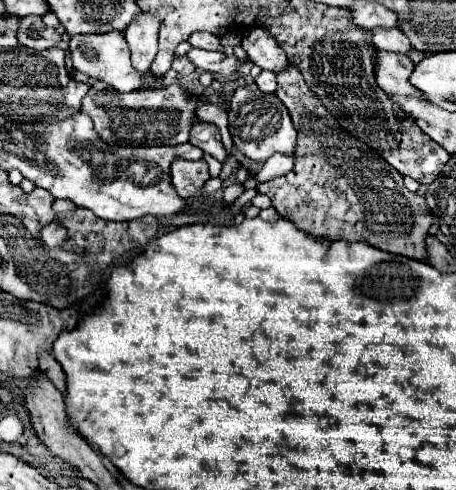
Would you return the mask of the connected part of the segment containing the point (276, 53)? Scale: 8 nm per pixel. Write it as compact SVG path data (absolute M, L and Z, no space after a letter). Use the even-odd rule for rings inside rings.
M263 28L245 30L243 40L241 40L241 48L247 52L247 56L253 64L257 64L265 70L277 72L287 62L285 52L277 46L273 36L269 32L265 32Z

